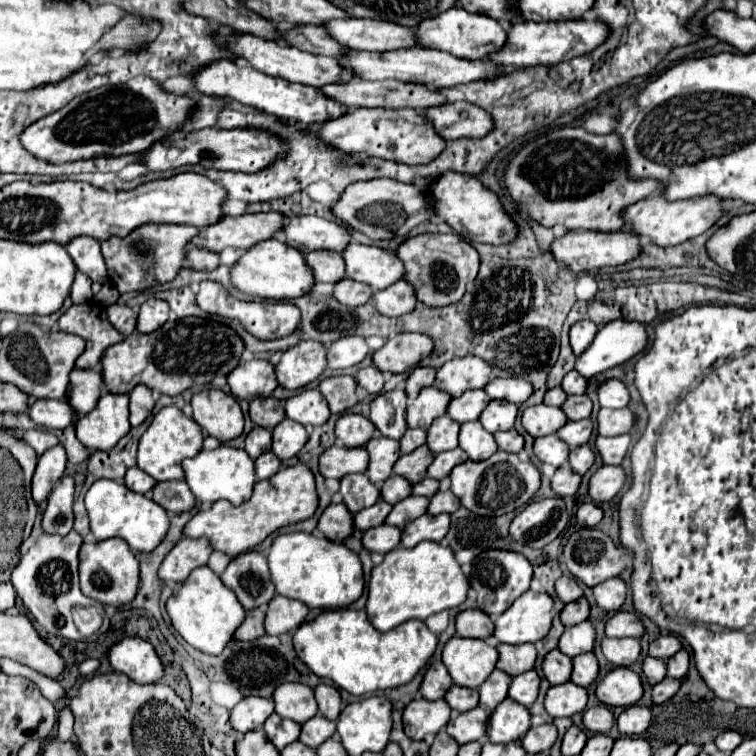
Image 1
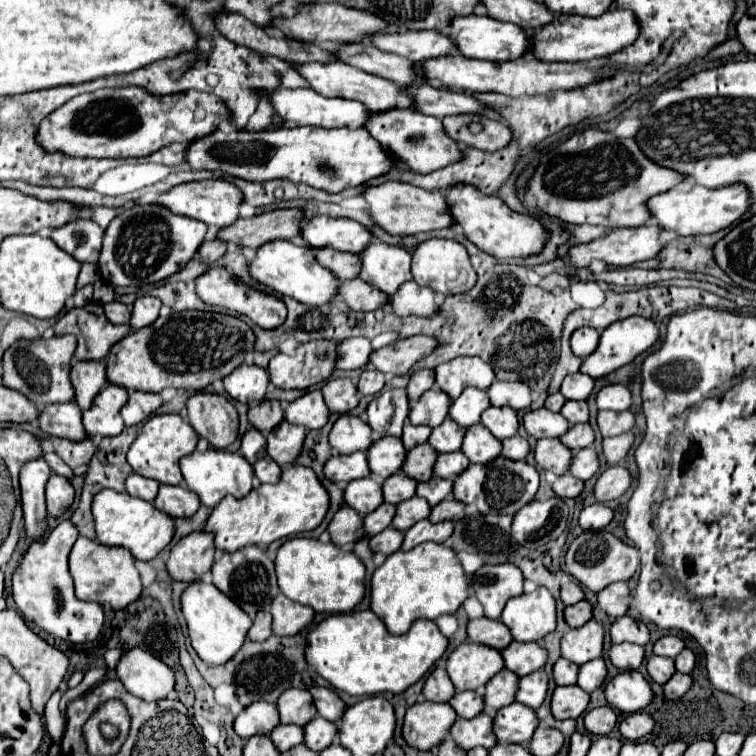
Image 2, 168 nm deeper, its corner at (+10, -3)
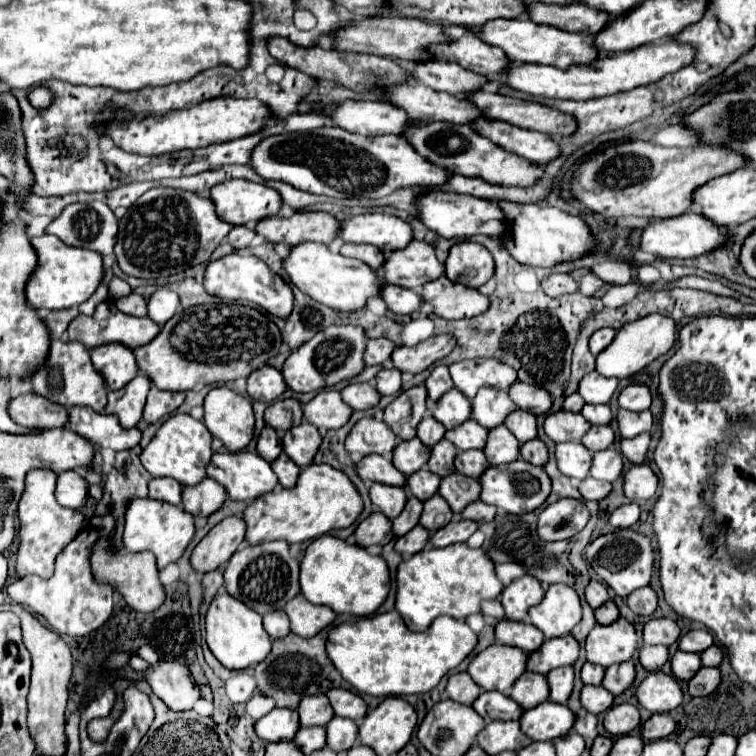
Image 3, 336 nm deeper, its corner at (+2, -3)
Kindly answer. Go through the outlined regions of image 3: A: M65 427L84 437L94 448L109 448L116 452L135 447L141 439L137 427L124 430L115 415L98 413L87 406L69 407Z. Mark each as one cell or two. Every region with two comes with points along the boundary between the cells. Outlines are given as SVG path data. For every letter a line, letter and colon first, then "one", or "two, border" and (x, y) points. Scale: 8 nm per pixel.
A: one

